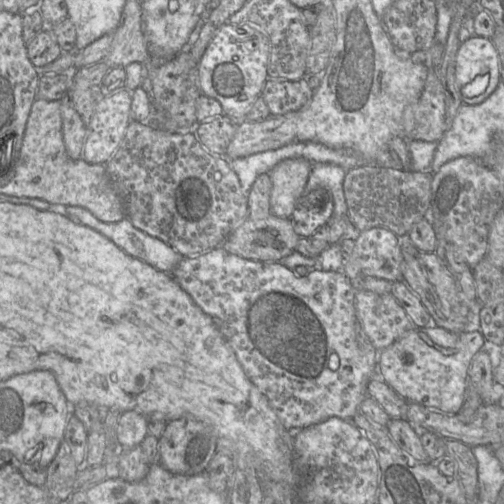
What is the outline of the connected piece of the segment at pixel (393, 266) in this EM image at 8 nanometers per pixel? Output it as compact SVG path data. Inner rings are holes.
M374 227L355 233L355 246L350 257L345 260L342 272L352 281L358 276L370 276L391 282L402 280L402 253L400 240L386 228Z

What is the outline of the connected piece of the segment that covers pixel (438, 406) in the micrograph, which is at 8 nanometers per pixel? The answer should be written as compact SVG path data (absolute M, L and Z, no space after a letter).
M430 325L412 327L378 353L378 375L407 402L415 402L445 414L460 411L468 385L468 370L473 357L484 349L485 338L479 329L452 333Z

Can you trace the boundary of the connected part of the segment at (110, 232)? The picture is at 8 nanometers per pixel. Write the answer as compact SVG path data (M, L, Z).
M66 206L65 212L65 215L67 215L73 222L80 223L96 230L111 240L128 255L142 260L157 270L172 274L173 270L183 258L181 254L179 254L175 249L173 249L164 241L148 235L147 233L136 228L127 216L118 222L107 223L97 219L89 210L80 206Z

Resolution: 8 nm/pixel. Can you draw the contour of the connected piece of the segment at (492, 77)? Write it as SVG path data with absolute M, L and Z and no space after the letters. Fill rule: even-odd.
M473 34L460 43L455 61L455 85L461 103L482 103L499 82L499 56L492 40Z

